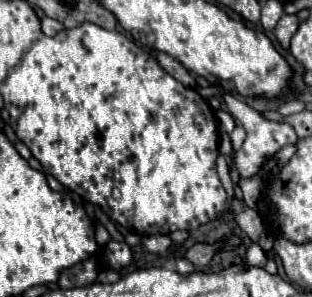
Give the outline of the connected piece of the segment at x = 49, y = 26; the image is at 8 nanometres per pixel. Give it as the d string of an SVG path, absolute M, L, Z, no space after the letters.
M44 16L42 18L42 32L46 34L46 36L54 36L56 32L60 32L64 26L58 22L58 20L54 20L54 18L48 18L48 16Z

